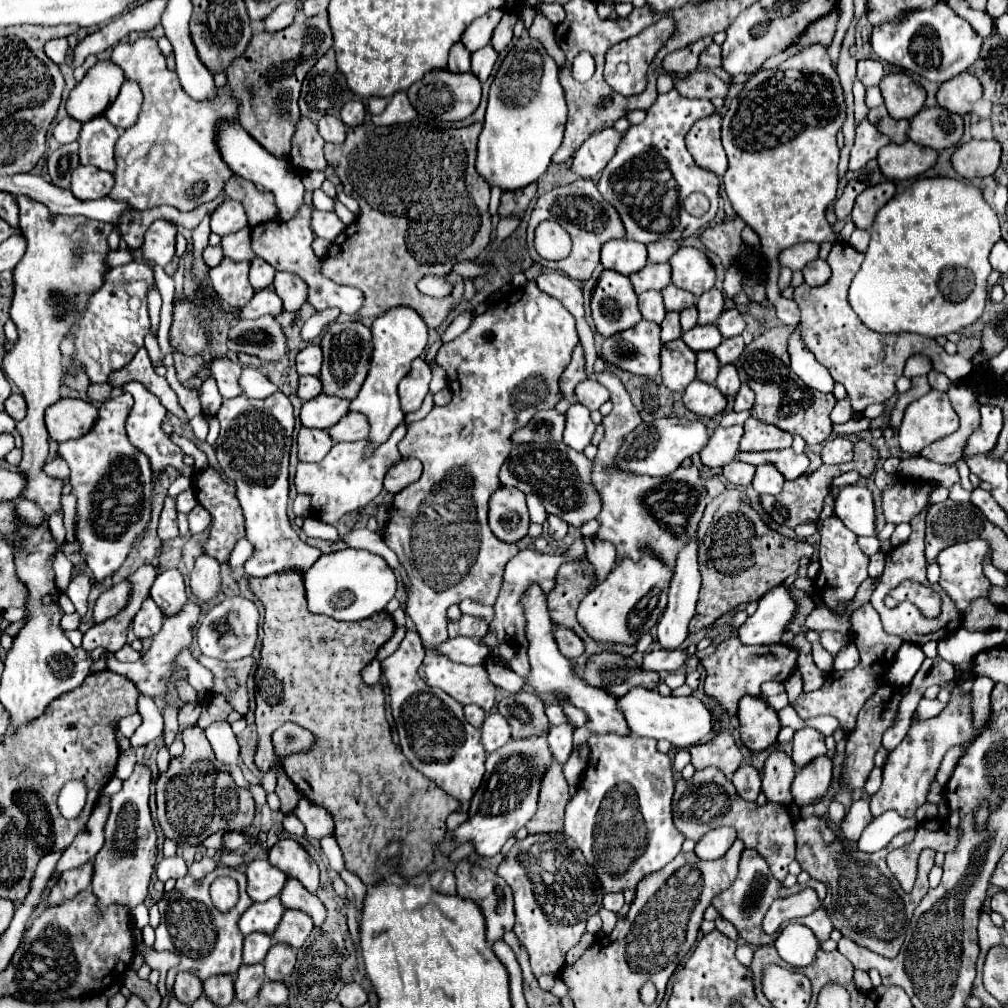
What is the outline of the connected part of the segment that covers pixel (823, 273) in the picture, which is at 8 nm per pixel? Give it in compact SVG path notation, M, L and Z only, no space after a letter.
M815 259L803 267L803 277L805 277L805 283L811 287L825 285L827 279L831 277L831 267L823 259Z

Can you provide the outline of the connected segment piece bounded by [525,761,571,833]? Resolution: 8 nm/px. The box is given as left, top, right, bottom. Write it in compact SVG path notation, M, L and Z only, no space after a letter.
M557 761L549 765L549 771L545 771L537 801L537 813L533 819L525 825L529 833L555 833L563 831L563 813L565 805L571 799L571 789L565 781L563 769Z

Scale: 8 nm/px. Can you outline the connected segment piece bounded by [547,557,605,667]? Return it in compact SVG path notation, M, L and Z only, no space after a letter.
M587 557L567 561L559 567L555 589L547 597L553 623L559 627L567 627L567 629L575 631L581 637L581 641L585 643L585 653L577 659L579 667L585 667L585 663L589 661L589 655L597 655L597 653L605 651L603 649L605 645L595 643L575 619L577 605L585 597L587 587L593 579L595 579L595 571L593 571L591 563L587 561Z

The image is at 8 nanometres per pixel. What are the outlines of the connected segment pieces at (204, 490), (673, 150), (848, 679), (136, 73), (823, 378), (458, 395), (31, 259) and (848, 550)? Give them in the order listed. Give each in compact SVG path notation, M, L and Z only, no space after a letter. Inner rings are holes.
M207 467L205 471L195 471L193 473L193 491L197 501L211 513L213 523L211 523L211 533L207 543L203 545L203 553L209 557L215 557L219 563L227 563L235 543L245 537L245 523L243 523L243 511L239 505L239 499L235 497L235 487L233 483L227 483L225 477L215 471L213 467Z
M675 89L659 95L657 101L649 107L647 117L643 123L639 125L631 125L615 153L615 157L609 161L609 165L603 169L603 175L597 183L597 189L601 191L601 197L613 205L617 209L617 213L621 215L621 221L625 225L625 237L631 241L639 241L643 245L659 241L659 239L687 239L691 237L695 231L703 229L709 225L709 221L715 217L717 213L717 191L720 189L720 178L717 175L711 175L711 171L699 167L691 153L685 149L685 135L691 129L691 125L701 119L715 113L715 107L711 105L711 101L707 99L687 99L683 95L679 95ZM651 151L655 151L657 155L661 155L669 167L669 171L675 177L675 185L677 185L677 195L679 195L679 215L673 217L667 225L659 225L659 217L647 217L643 219L643 209L641 209L641 181L643 181L643 171L647 169L649 163L649 155ZM701 191L709 197L711 201L711 209L703 215L703 217L693 217L683 209L683 201L687 195Z
M871 603L863 605L861 609L857 609L851 615L851 625L853 625L853 633L855 633L853 641L855 641L855 645L861 653L859 665L851 671L829 673L823 687L819 687L817 691L811 691L811 693L801 693L793 703L793 709L797 711L797 715L801 719L811 719L811 717L817 717L817 715L831 715L831 717L837 717L843 725L847 725L853 731L861 707L877 691L878 679L880 681L885 676L885 669L889 667L897 649L901 647L901 641L897 637L887 635L883 631L881 619L879 619L877 611L871 607ZM887 649L889 649L889 657L885 657Z
M139 37L135 43L119 43L113 49L111 61L123 69L127 81L135 81L141 87L143 105L137 123L125 129L115 145L115 187L109 197L125 201L137 211L157 205L193 211L213 201L233 175L217 147L219 123L239 117L239 103L233 91L217 87L217 95L211 101L191 99L185 95L177 73L167 69L165 55L151 37ZM197 183L201 183L201 189L193 189Z
M795 331L789 337L789 353L791 353L791 369L795 371L797 377L801 377L803 383L807 383L809 387L813 387L821 393L833 391L833 385L835 385L833 377L829 375L829 371L825 367L821 367L821 363L817 363L817 359L803 345L799 331Z
M527 281L525 287L509 293L513 295L491 303L493 307L489 311L475 317L473 325L463 335L441 345L437 363L447 371L453 399L445 406L435 405L425 419L407 425L407 435L399 443L399 451L405 459L419 459L423 463L423 475L393 497L393 515L387 525L389 535L385 537L385 543L397 553L411 579L405 611L413 619L425 649L425 659L419 667L421 679L429 687L447 691L447 695L461 705L479 705L485 713L495 705L495 685L489 681L487 669L483 665L471 667L453 663L451 659L445 659L445 655L437 655L437 645L447 639L445 611L449 605L461 603L463 599L473 599L483 605L493 605L497 601L505 565L519 553L519 549L517 545L499 541L491 533L487 525L487 503L501 487L497 475L511 451L509 435L525 427L537 411L554 409L553 405L561 401L559 377L569 365L573 347L579 341L575 317L555 297L543 293L535 281Z
M25 195L17 197L21 209L19 227L27 241L27 251L13 269L13 303L11 319L17 325L19 339L3 359L3 371L21 389L27 401L27 417L17 423L17 431L23 437L23 459L19 463L21 473L27 475L25 499L37 501L45 515L53 515L61 509L61 487L63 481L49 477L43 471L49 453L49 435L45 429L45 409L61 399L59 387L63 379L61 351L59 343L67 335L71 323L85 309L85 303L93 291L103 283L109 267L105 265L105 255L109 253L107 237L113 223L101 223L85 217L65 217L51 215L49 209Z
M831 515L821 525L819 563L821 563L821 571L813 581L813 589L815 589L815 595L819 595L829 609L839 609L843 603L851 601L857 587L869 577L867 575L869 557L859 549L857 535L849 531L837 515Z

